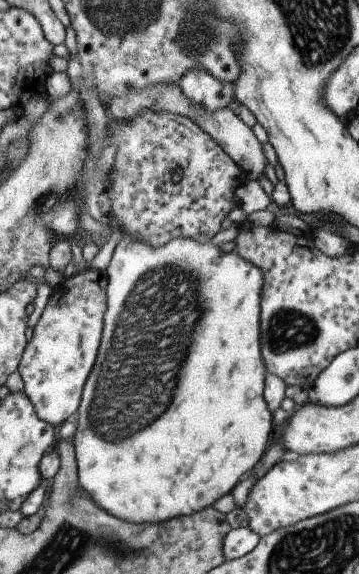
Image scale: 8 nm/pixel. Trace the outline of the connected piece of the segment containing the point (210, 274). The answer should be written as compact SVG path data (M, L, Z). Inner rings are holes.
M127 235L115 245L108 266L105 269L106 283L106 311L103 315L103 326L99 347L94 365L90 369L83 385L79 405L78 419L74 424L73 445L77 473L77 484L81 491L94 502L96 507L110 515L116 515L130 523L144 523L144 521L170 521L174 517L190 516L202 509L210 507L214 501L230 494L231 489L263 456L270 444L275 429L272 415L264 401L265 365L260 355L260 293L264 280L262 273L252 265L246 263L236 251L222 251L214 243L196 243L192 239L176 237L158 249L152 249L146 243L132 241ZM202 355L212 355L212 363L194 363L196 359L202 361ZM182 371L188 373L188 383L182 385L180 375ZM198 371L206 371L206 377L200 379Z

